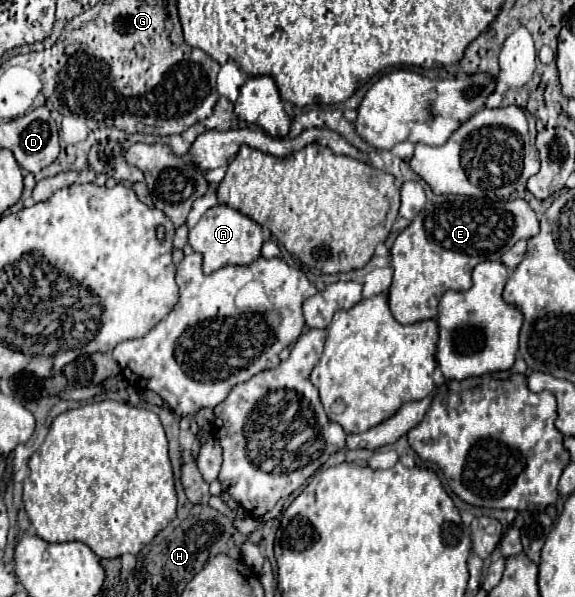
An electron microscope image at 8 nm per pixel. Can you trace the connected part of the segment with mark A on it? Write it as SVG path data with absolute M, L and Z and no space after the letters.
M225 204L209 208L203 218L191 228L189 244L195 252L203 254L203 270L211 274L223 266L247 266L261 256L263 246L263 232L261 226L255 224L251 218L243 216L239 210L233 210Z

